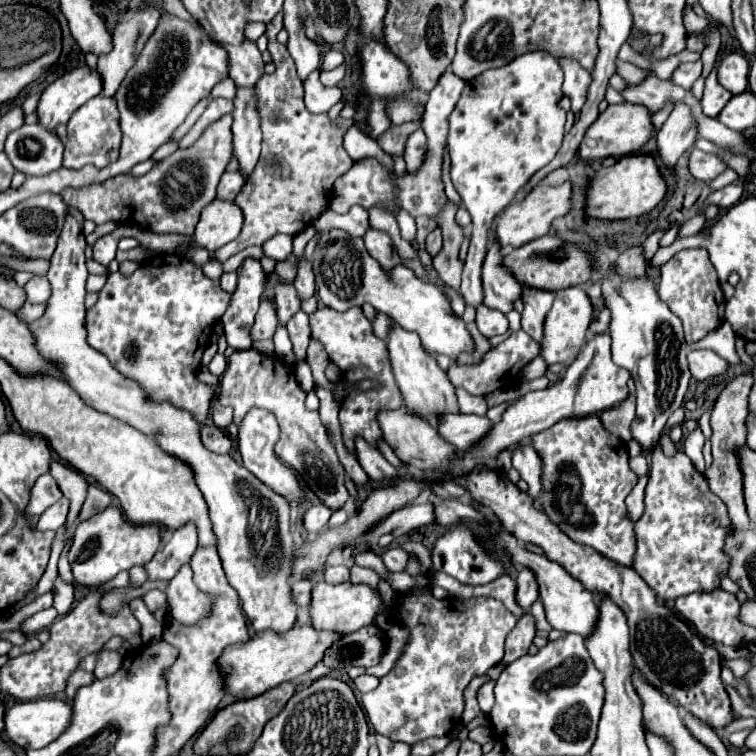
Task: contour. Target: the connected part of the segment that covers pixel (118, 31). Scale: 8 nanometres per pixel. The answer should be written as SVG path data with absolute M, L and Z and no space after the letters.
M142 4L142 6L138 8L138 14L130 14L130 12L120 12L120 14L118 14L118 22L116 22L116 26L114 26L114 30L112 30L112 50L110 50L108 54L98 56L98 72L100 72L102 78L104 78L104 90L102 90L104 96L114 96L114 94L116 94L116 90L118 90L120 82L124 80L126 72L128 72L128 70L132 68L132 64L136 62L138 52L144 48L144 42L146 42L148 36L154 32L160 14L162 14L162 12L160 12L154 4L150 4L150 6L144 6L144 4Z

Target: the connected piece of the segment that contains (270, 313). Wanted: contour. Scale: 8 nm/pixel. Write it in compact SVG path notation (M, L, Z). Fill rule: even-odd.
M266 298L266 300L260 302L260 310L258 310L256 322L254 322L254 326L252 326L252 340L272 338L276 326L278 326L278 316L276 316L274 300Z

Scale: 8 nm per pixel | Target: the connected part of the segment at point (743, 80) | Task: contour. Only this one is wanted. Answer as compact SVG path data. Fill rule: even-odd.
M726 54L718 66L718 82L732 94L742 94L748 88L748 60L742 54Z

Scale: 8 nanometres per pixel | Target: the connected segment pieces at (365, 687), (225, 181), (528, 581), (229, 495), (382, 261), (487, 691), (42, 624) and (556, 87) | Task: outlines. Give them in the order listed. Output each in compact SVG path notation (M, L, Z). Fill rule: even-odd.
M362 674L358 678L354 678L354 686L360 690L360 692L370 692L378 686L378 678L376 676L370 676L370 674Z
M240 170L236 172L224 172L220 184L218 184L218 196L220 200L234 200L240 188L246 184L246 178L240 176Z
M522 568L516 582L518 582L518 590L516 590L518 604L528 610L538 600L538 594L540 594L538 584L536 584L536 576L532 574L530 568Z
M68 208L64 228L58 238L58 246L50 258L50 270L46 274L52 296L48 310L42 318L30 324L36 336L38 350L44 358L60 364L66 382L80 394L80 398L98 412L110 414L146 436L152 436L158 446L174 458L188 464L194 472L194 480L204 494L210 510L212 530L216 534L216 548L222 560L222 568L230 586L240 596L240 606L250 620L254 632L272 630L284 634L296 624L296 604L290 594L290 570L294 540L290 534L290 504L244 466L234 462L230 456L210 452L200 440L202 424L192 418L192 412L176 408L168 402L152 402L140 384L132 378L122 376L112 368L110 360L96 352L86 342L84 328L84 296L86 296L86 258L84 258L84 216L76 208Z
M368 228L368 232L362 236L364 244L366 244L366 250L368 254L378 260L378 264L384 268L384 270L392 270L396 264L402 264L390 236L386 232L380 232L380 230L374 230L374 228Z
M486 682L480 690L478 690L478 704L482 708L482 712L490 712L494 706L494 682Z
M48 608L48 610L36 612L36 614L32 614L30 618L26 618L26 620L20 624L18 632L22 632L22 634L26 636L26 634L32 634L32 632L50 628L54 620L56 620L56 610L54 610L54 608Z
M544 50L526 52L506 66L486 70L476 76L476 80L470 80L462 90L454 114L450 114L448 148L452 158L452 182L472 216L470 248L460 284L464 302L472 308L484 300L480 274L492 220L512 204L518 188L544 168L562 144L566 122L566 110L560 106L564 96L562 80L562 68L552 54Z

